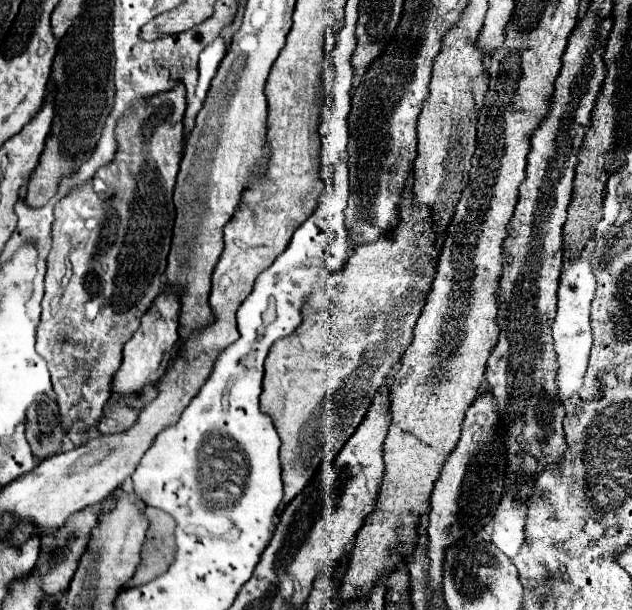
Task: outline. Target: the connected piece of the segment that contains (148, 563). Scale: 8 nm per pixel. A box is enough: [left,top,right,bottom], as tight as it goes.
[129,507,175,585]

